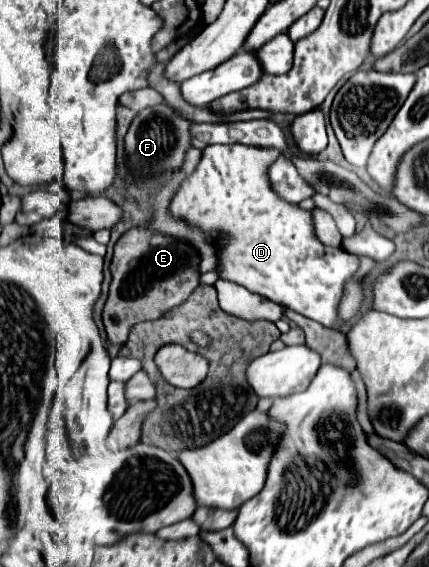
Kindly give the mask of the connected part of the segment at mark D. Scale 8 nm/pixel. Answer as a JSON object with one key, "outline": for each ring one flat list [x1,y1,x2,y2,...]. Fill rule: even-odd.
{"outline":[[206,146,202,162,196,172,182,182,178,194,174,196,170,210,174,216,186,220,188,224,200,226,210,234,218,234,220,246,220,276,232,282,242,284,244,288,282,304,326,328,338,330,344,320,338,316,338,306,342,300,344,284,350,280,360,260,356,254,346,252,344,248,332,248,318,240,314,230,312,212,300,210,296,204,288,204,278,198,268,182,266,170,278,158,276,150,256,150,252,146]]}

